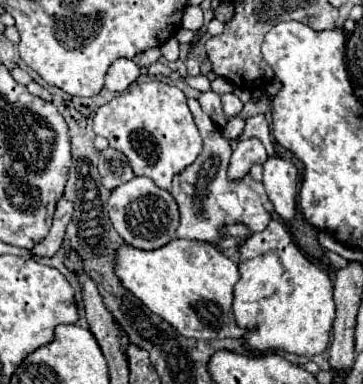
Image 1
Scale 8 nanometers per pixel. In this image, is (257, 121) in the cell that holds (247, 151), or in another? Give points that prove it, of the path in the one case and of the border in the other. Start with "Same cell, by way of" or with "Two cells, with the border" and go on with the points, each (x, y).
Two cells, with the border (239, 139), (251, 137), (259, 138), (262, 141), (262, 144), (265, 146), (265, 149), (267, 150), (269, 157)

